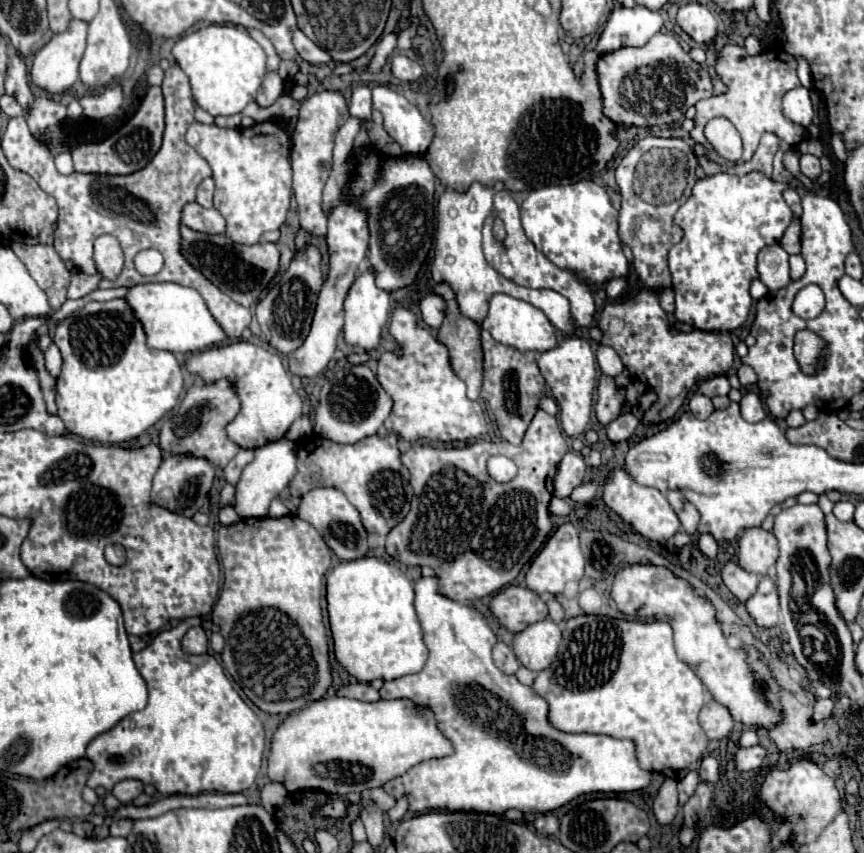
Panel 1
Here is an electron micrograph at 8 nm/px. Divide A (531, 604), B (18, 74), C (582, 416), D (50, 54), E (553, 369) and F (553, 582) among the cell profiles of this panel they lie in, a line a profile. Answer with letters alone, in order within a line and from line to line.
A
B
C E
D
F

